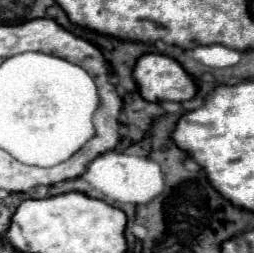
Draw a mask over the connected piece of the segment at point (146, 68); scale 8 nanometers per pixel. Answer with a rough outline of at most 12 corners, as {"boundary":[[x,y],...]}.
{"boundary":[[146,53],[134,81],[146,101],[188,101],[192,77],[178,61]]}

